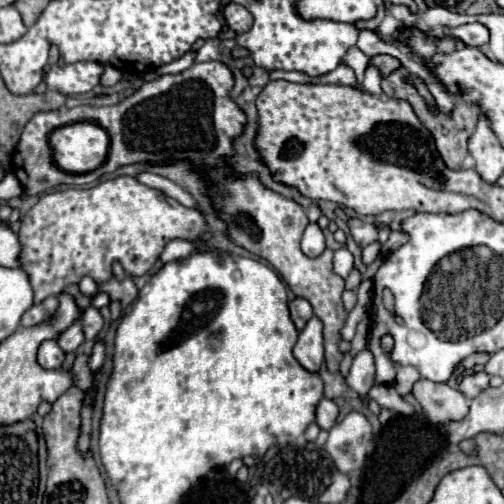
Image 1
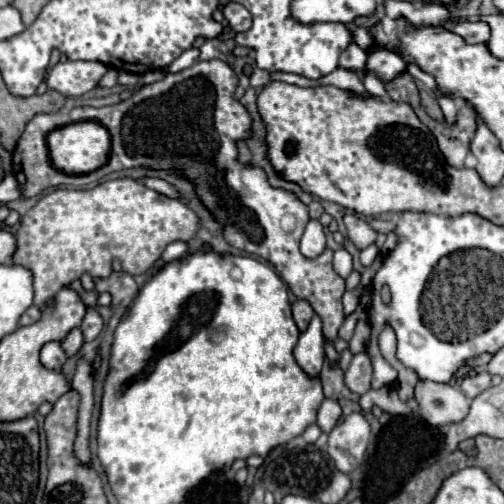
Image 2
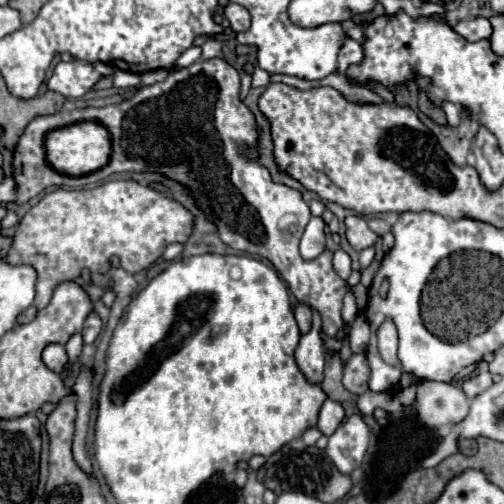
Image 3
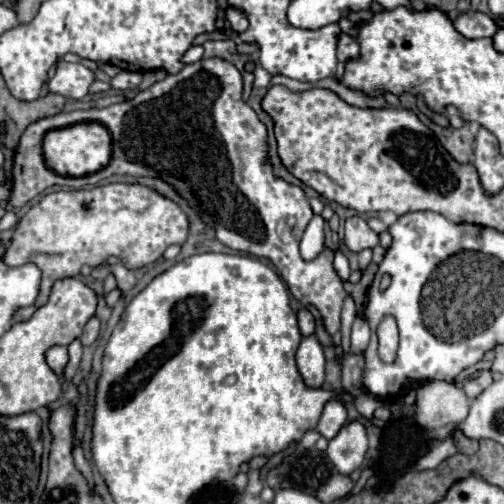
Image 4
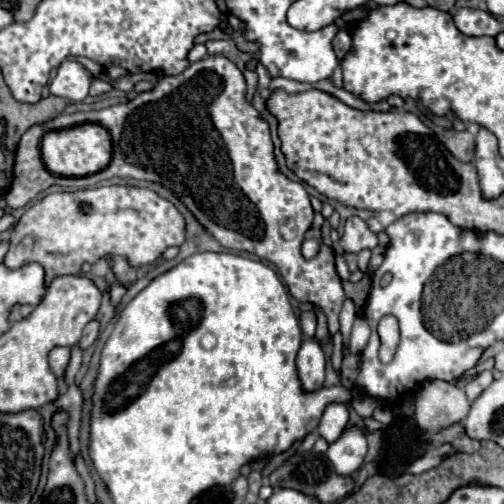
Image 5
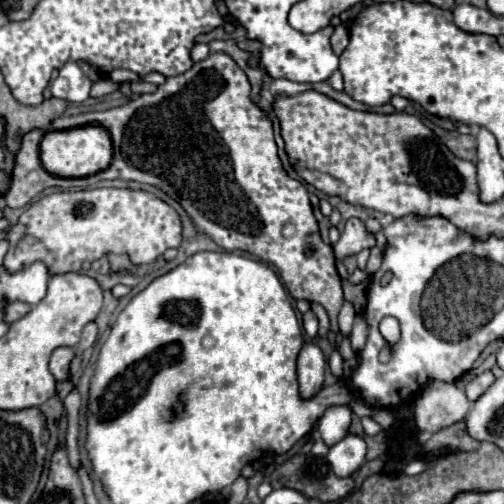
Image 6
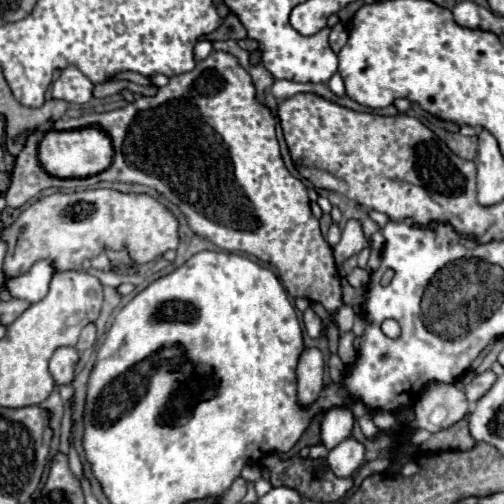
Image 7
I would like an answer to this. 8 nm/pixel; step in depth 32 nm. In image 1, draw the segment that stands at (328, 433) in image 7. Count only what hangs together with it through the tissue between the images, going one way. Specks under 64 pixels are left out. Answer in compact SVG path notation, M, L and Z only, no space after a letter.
M322 398L318 408L316 408L316 424L322 428L322 430L330 430L332 424L336 422L338 418L338 406L334 400L328 400L328 398Z

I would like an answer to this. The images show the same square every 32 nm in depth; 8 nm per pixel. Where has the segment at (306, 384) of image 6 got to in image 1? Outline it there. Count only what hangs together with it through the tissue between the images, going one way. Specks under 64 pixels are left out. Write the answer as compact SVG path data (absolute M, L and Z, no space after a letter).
M312 316L306 328L300 332L294 346L294 358L308 372L318 372L324 362L324 340L322 340L322 322Z

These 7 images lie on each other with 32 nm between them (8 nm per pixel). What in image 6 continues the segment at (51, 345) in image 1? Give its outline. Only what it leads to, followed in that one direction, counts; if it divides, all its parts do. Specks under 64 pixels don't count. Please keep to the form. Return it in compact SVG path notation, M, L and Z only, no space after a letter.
M56 348L50 358L50 372L58 382L70 380L70 362L76 358L74 348Z

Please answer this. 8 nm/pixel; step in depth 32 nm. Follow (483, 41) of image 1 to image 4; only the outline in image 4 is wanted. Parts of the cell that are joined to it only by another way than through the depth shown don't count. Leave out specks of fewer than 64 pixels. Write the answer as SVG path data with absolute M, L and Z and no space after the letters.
M460 12L454 20L454 26L466 38L494 36L498 30L496 20L488 14L482 14L482 12Z

